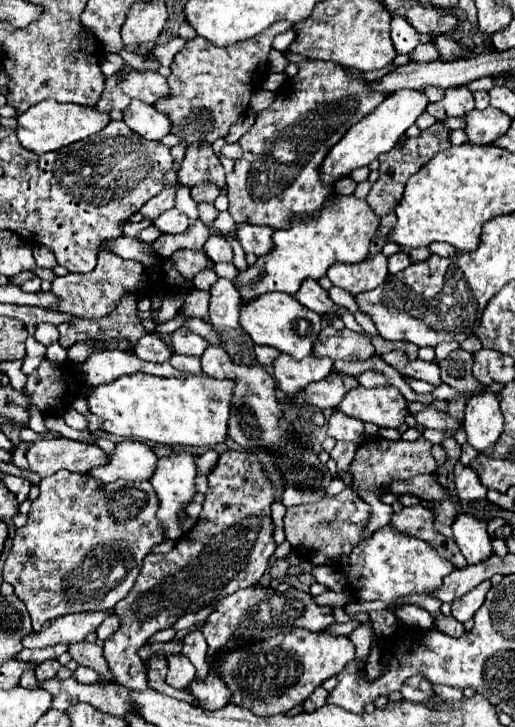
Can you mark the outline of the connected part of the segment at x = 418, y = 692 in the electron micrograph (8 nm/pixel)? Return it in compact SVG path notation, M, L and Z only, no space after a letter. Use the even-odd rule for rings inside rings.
M409 676L405 682L403 682L403 688L401 688L401 694L405 700L411 700L411 702L429 702L435 692L431 688L431 682L429 680L423 680L423 676Z

